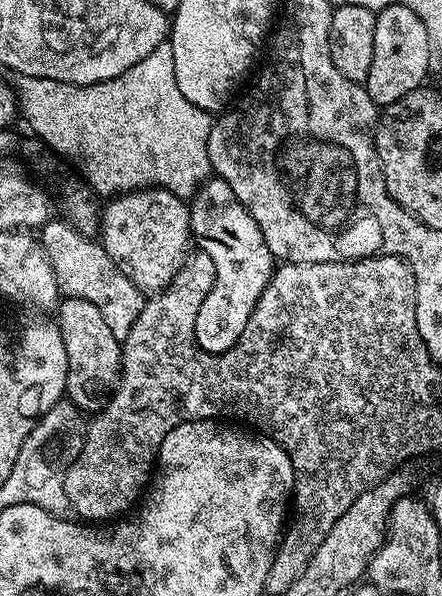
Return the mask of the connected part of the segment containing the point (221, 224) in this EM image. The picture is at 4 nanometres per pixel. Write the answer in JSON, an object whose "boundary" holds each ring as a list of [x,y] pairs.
{"boundary":[[[209,176],[196,190],[189,204],[188,214],[195,248],[210,255],[213,276],[210,291],[202,301],[202,307],[198,307],[198,315],[194,319],[194,339],[202,351],[225,353],[238,343],[241,329],[250,319],[252,309],[256,306],[262,291],[270,283],[274,272],[274,258],[270,247],[266,247],[262,239],[262,231],[258,231],[258,223],[254,223],[250,211],[246,211],[246,207],[242,207],[234,191],[230,191],[230,183],[226,183],[221,177]]]}

